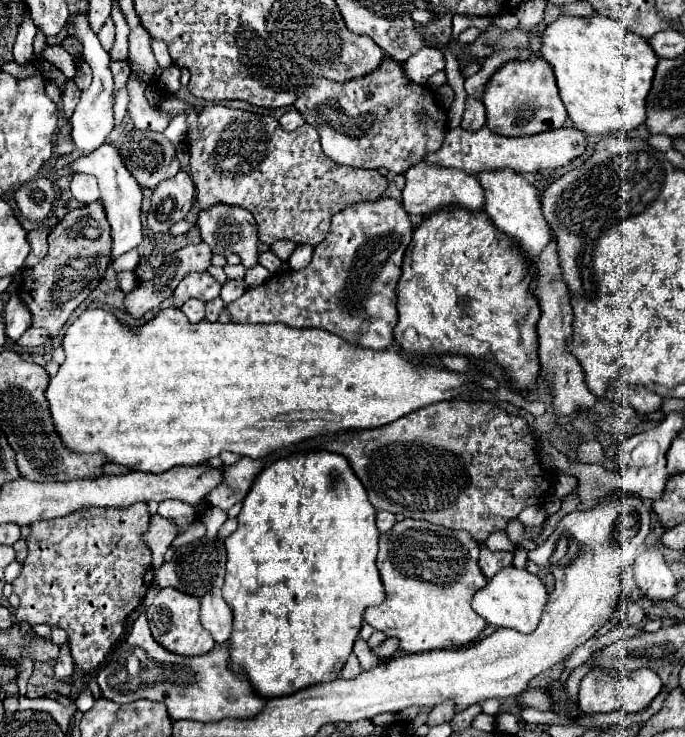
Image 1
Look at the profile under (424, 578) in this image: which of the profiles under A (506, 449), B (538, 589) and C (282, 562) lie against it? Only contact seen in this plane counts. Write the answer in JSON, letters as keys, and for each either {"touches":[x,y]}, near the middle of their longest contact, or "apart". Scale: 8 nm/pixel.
{"A":{"touches":[446,527]},"B":{"touches":[473,608]},"C":{"touches":[380,579]}}

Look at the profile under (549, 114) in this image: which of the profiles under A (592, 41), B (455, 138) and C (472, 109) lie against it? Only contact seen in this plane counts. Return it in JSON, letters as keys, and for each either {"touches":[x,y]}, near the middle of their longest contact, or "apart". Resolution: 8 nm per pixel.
{"A":{"touches":[556,82]},"B":{"touches":[519,135]},"C":{"touches":[485,111]}}

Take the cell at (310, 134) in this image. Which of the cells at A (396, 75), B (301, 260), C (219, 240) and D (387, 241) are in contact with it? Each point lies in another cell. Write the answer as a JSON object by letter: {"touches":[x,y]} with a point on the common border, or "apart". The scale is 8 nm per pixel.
{"A":{"touches":[332,158]},"B":{"touches":[305,244]},"C":{"touches":[238,206]},"D":{"touches":[343,210]}}

